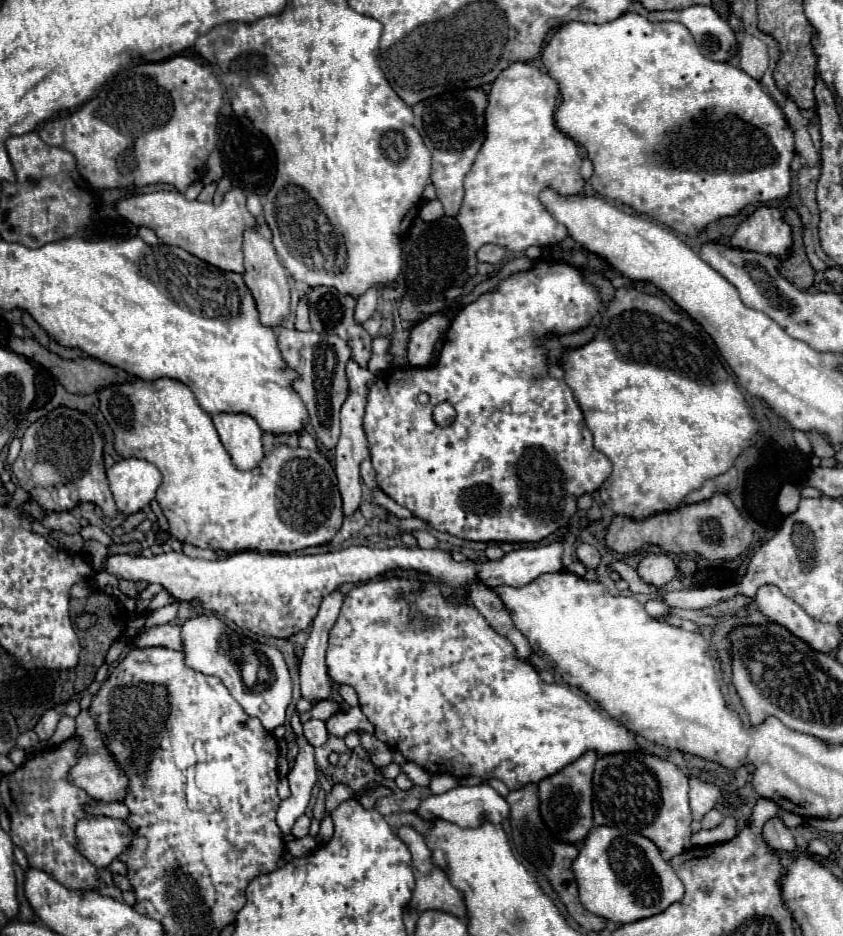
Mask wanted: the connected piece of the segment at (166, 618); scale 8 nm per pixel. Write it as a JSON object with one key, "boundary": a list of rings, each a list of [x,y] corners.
{"boundary":[[[177,601],[175,603],[166,605],[158,610],[156,610],[151,616],[149,616],[145,621],[145,626],[137,634],[137,636],[131,638],[130,640],[136,639],[143,631],[147,631],[151,627],[157,625],[164,625],[174,619],[178,613],[178,609],[181,602]]]}

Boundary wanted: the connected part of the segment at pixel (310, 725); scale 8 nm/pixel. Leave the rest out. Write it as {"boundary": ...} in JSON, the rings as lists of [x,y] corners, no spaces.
{"boundary":[[[313,717],[307,719],[303,723],[303,731],[305,731],[305,737],[309,739],[309,743],[313,747],[319,747],[319,745],[323,745],[327,741],[327,727],[319,719],[313,719]]]}

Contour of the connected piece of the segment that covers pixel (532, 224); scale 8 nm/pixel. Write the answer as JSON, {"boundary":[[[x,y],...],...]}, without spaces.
{"boundary":[[[515,61],[493,81],[489,89],[489,105],[485,111],[487,117],[487,139],[465,177],[465,199],[457,213],[457,221],[465,233],[467,241],[467,273],[469,277],[475,275],[477,257],[475,253],[485,243],[499,243],[501,247],[510,251],[525,251],[531,245],[545,247],[555,245],[567,237],[567,229],[549,215],[549,211],[539,203],[539,193],[545,187],[555,189],[561,195],[577,195],[583,193],[583,177],[579,175],[581,157],[577,145],[571,137],[561,133],[555,127],[555,107],[557,107],[559,87],[547,75],[541,73],[531,63]]]}

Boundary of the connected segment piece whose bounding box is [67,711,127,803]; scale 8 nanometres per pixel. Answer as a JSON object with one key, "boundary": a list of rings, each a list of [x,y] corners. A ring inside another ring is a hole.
{"boundary":[[[81,711],[77,715],[77,729],[75,729],[75,737],[79,737],[81,745],[79,745],[79,755],[77,755],[77,763],[71,767],[67,779],[69,783],[73,783],[75,787],[83,789],[91,799],[97,801],[123,801],[125,793],[127,793],[127,777],[123,775],[123,771],[119,769],[119,765],[113,761],[113,757],[109,755],[109,751],[103,745],[103,739],[97,731],[97,723],[91,719],[89,711]]]}

